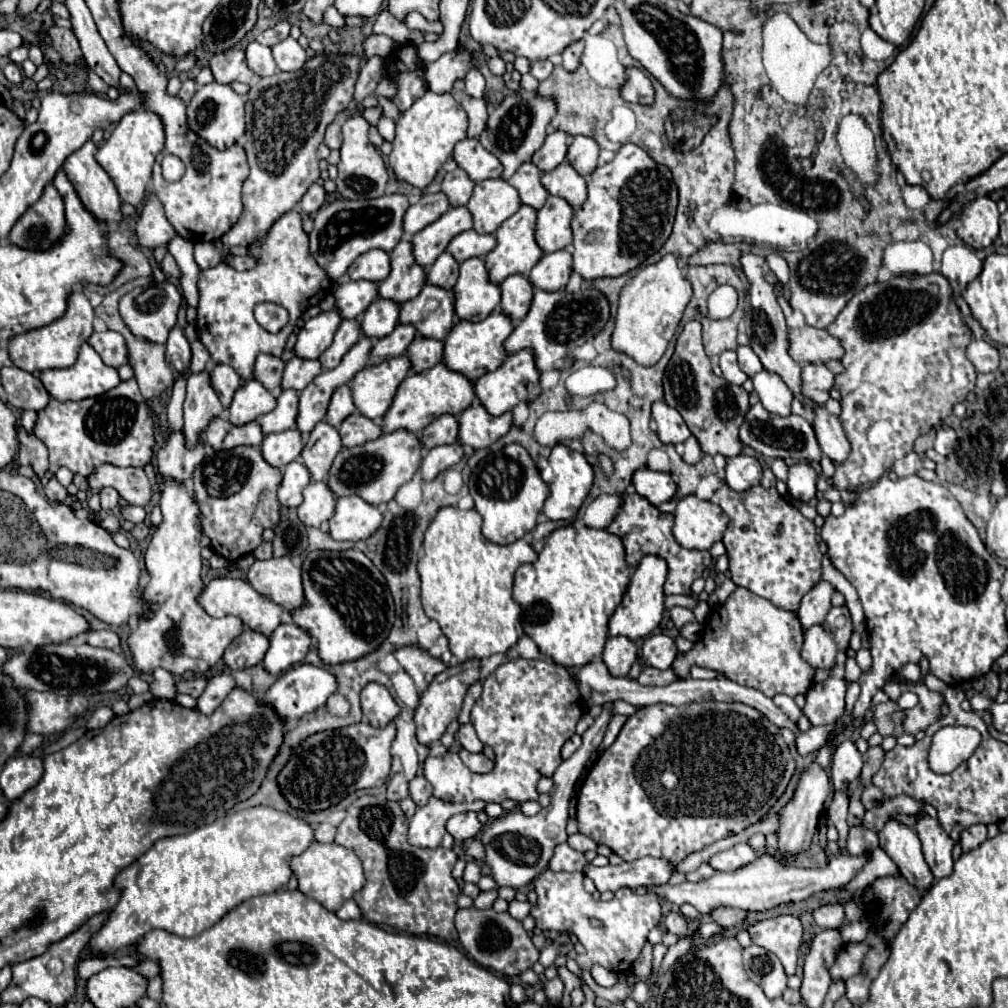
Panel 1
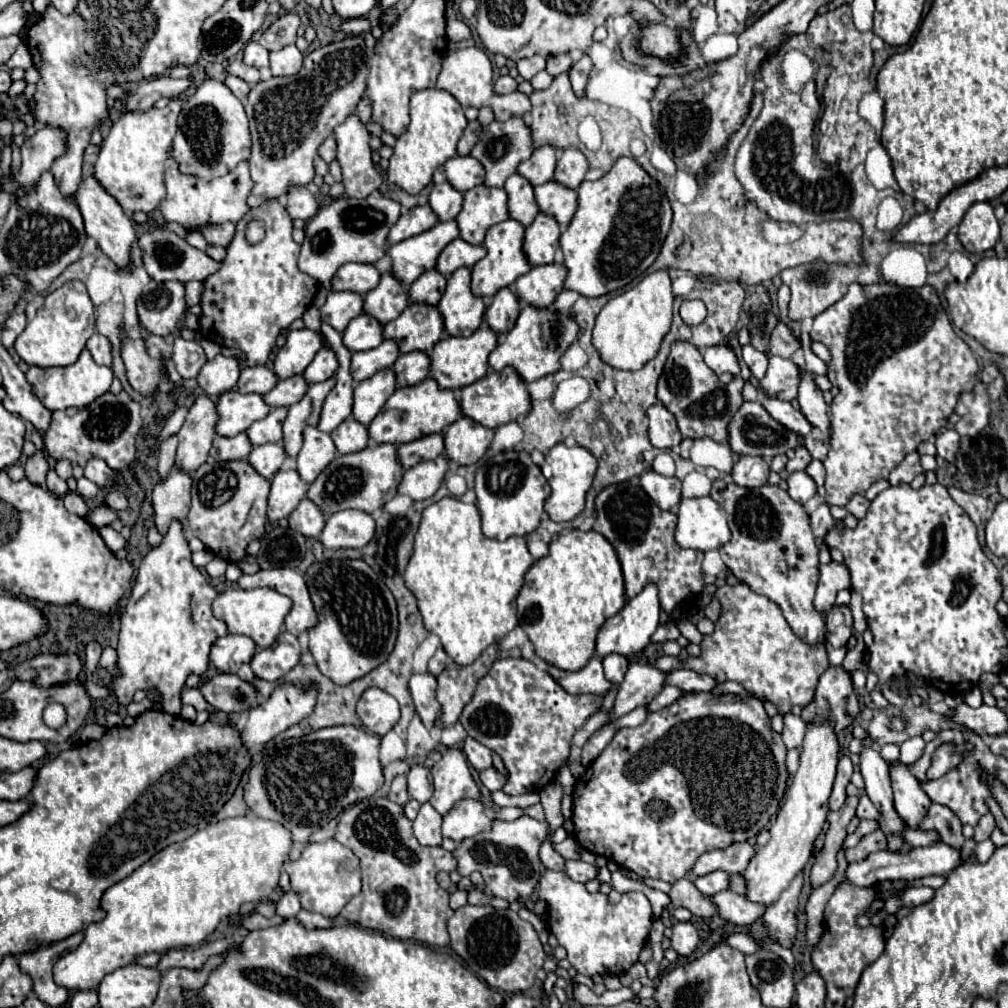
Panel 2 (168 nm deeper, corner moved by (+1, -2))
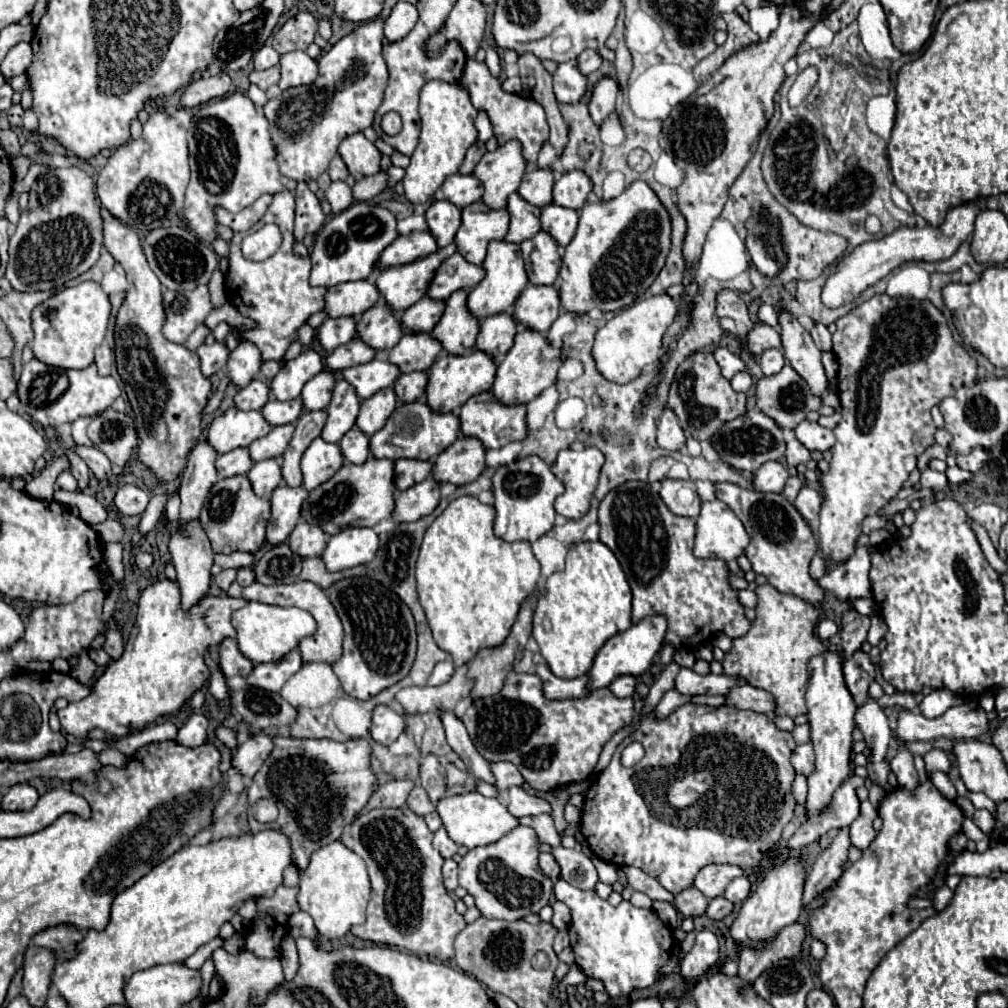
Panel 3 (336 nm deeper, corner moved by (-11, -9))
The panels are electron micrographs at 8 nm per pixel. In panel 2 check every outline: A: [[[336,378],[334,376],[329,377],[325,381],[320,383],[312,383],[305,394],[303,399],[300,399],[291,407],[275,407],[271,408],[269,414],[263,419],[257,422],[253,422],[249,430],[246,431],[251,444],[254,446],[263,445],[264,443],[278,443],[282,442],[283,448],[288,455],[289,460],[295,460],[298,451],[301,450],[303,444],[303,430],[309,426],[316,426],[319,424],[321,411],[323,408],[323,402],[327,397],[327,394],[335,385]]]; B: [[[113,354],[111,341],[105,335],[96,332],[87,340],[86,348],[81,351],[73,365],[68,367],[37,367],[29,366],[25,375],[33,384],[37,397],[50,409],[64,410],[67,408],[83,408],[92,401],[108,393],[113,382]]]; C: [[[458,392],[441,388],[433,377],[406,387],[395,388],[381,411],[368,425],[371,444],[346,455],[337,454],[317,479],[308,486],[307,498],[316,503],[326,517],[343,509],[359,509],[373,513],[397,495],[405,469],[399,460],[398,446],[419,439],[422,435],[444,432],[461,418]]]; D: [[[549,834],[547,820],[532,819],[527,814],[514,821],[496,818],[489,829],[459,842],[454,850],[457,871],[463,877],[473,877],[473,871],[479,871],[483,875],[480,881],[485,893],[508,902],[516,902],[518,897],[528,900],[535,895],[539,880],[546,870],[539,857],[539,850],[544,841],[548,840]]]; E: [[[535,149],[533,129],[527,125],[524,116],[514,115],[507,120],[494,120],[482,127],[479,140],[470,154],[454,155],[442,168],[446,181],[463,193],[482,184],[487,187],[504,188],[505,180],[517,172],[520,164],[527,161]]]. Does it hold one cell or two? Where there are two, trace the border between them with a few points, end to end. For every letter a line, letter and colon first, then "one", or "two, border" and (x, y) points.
A: two, border (288, 408), (282, 422), (282, 441)
B: two, border (87, 348), (96, 362), (111, 368)
C: two, border (371, 442), (392, 442), (397, 446)
D: one
E: two, border (469, 154), (472, 154), (482, 164), (485, 171), (484, 183)

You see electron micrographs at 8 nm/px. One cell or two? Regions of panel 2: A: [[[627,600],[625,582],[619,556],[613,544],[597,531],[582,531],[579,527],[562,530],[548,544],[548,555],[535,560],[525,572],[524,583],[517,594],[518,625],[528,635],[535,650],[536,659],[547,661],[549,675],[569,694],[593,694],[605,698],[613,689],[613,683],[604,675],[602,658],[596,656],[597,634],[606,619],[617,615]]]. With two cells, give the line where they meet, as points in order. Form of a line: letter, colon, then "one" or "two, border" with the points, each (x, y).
A: two, border (595, 655), (578, 670), (564, 670), (554, 665), (547, 665)

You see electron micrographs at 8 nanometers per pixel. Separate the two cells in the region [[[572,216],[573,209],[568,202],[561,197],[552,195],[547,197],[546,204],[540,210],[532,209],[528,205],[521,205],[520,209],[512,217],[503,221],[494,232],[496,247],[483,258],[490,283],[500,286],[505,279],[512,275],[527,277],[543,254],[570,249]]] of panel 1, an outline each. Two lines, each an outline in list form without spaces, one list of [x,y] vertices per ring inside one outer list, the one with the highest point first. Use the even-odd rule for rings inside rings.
[[[549,195],[546,204],[537,210],[534,237],[543,254],[570,249],[573,209],[561,197]]]
[[[523,204],[512,217],[503,221],[497,231],[494,232],[496,247],[483,258],[490,283],[500,286],[505,279],[512,275],[527,277],[530,270],[543,257],[543,251],[538,247],[538,242],[534,237],[536,218],[537,210]]]

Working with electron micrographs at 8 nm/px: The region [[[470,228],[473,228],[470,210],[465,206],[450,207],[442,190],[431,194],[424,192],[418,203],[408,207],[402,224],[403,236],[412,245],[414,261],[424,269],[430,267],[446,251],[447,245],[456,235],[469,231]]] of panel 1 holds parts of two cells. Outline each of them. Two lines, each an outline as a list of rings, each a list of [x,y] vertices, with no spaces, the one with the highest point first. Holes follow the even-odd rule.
[[[442,190],[431,194],[424,192],[420,201],[409,206],[404,215],[403,236],[407,239],[412,238],[415,233],[442,217],[448,209],[450,209],[450,204]]]
[[[450,207],[442,217],[409,238],[414,261],[426,269],[447,249],[450,241],[473,228],[472,214],[467,207]]]

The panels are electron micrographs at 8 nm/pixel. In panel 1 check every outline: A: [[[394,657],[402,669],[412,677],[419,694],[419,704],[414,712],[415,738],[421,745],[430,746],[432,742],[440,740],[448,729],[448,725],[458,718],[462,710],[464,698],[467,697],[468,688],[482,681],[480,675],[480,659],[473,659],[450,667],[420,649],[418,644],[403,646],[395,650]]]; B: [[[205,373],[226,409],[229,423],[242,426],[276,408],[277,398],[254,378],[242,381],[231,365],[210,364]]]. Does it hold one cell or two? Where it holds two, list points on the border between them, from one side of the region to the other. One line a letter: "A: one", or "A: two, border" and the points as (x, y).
A: two, border (446, 665), (427, 685), (420, 696)
B: two, border (242, 381), (233, 393), (232, 400), (226, 409)

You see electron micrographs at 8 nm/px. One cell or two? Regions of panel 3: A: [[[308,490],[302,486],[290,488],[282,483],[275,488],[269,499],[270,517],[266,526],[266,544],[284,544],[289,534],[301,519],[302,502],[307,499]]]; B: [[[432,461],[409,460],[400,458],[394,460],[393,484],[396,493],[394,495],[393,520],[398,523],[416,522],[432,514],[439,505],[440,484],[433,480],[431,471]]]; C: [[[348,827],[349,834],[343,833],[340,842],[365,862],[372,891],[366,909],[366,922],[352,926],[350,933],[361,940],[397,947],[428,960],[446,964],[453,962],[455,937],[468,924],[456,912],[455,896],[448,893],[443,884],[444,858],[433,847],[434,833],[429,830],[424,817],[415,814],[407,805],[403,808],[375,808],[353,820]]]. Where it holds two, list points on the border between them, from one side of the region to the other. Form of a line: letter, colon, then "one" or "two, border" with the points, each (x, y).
A: one
B: two, border (430, 477), (413, 484), (396, 492)
C: one

